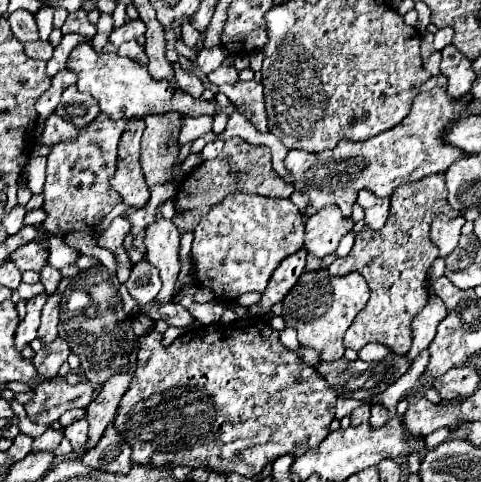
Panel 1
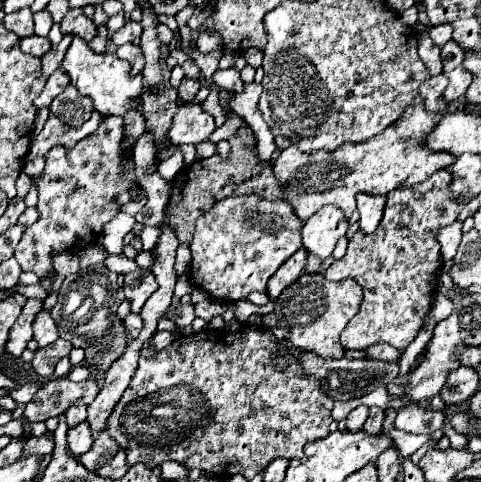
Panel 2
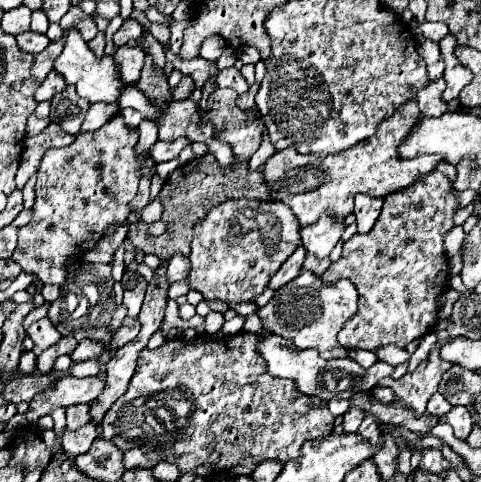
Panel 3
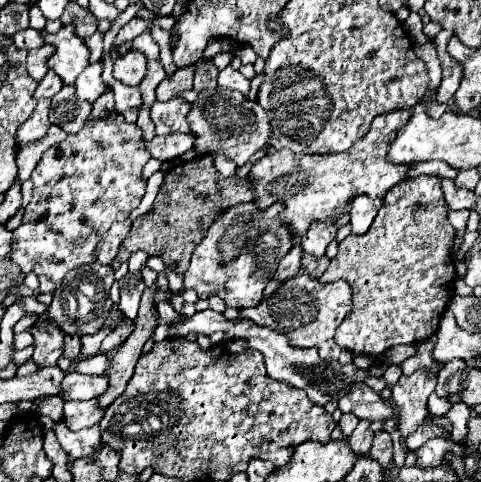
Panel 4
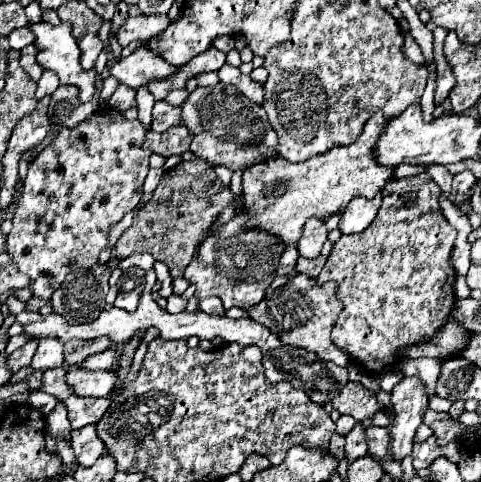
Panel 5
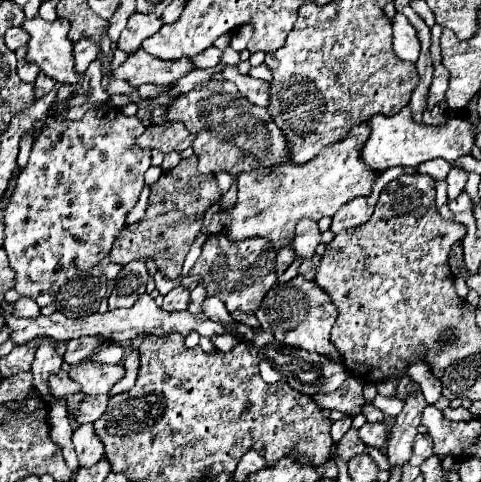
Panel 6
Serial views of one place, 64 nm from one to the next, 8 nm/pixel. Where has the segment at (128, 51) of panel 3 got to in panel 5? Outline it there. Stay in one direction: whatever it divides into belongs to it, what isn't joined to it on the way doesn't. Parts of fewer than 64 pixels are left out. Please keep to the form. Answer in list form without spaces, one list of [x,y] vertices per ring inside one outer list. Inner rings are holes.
[[[138,48],[128,58],[114,62],[110,74],[130,88],[140,88],[144,82],[170,76],[176,70],[176,66],[170,66],[164,58],[152,54],[148,48]]]

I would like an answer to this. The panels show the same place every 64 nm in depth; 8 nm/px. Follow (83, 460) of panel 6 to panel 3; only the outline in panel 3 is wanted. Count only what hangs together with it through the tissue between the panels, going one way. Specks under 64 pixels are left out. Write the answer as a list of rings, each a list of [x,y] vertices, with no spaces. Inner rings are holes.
[[[86,424],[84,428],[78,428],[78,430],[66,430],[62,440],[64,440],[64,450],[68,456],[78,456],[78,454],[84,454],[90,450],[92,442],[96,440],[98,432],[96,432],[96,426],[94,424]]]

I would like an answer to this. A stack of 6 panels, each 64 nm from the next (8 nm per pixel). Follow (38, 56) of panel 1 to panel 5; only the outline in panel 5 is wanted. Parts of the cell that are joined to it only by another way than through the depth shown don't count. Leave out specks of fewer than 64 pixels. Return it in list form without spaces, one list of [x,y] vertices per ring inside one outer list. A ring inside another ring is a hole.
[[[18,28],[18,30],[14,30],[14,32],[8,36],[8,40],[10,40],[10,46],[12,46],[14,50],[22,50],[22,48],[34,44],[34,36],[32,36],[30,28]]]

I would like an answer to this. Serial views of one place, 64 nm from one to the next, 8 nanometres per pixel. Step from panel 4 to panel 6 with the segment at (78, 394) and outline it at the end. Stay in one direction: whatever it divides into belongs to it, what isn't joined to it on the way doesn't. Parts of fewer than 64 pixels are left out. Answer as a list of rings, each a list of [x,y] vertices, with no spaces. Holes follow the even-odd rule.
[[[84,360],[76,366],[70,368],[68,376],[82,386],[84,394],[98,396],[98,394],[108,394],[108,390],[124,376],[124,366],[122,364],[96,364],[92,360]]]

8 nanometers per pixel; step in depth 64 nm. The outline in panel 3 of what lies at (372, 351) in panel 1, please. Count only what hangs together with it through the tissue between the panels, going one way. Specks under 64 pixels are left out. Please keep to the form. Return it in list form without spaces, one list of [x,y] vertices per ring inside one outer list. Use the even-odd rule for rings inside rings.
[[[396,346],[378,348],[378,350],[376,350],[376,356],[378,356],[378,360],[388,362],[390,366],[398,366],[398,364],[402,364],[402,362],[406,362],[406,360],[410,358],[404,348],[396,348]]]

